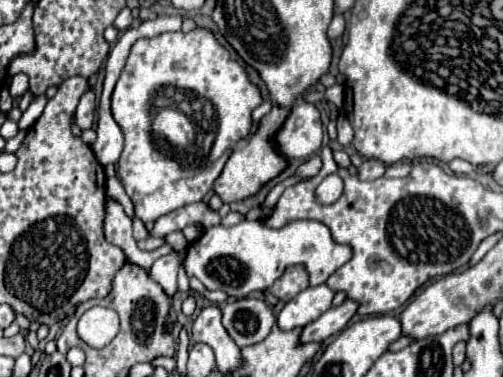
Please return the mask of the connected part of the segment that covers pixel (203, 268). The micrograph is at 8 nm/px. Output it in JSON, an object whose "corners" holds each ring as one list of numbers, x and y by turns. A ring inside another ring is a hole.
{"corners":[[242,220,236,226,212,226,196,242,186,248,186,274,196,276,210,290,224,290,228,296,246,298,252,292,268,290,288,268,304,266,310,276,310,286,324,284,332,272,352,258,352,248,348,244,338,244,332,240,330,228,316,220,294,220,282,228,270,228,262,220]]}

